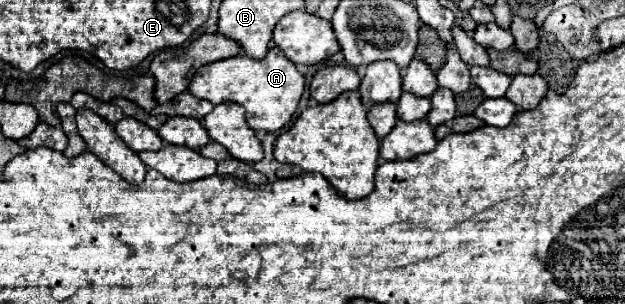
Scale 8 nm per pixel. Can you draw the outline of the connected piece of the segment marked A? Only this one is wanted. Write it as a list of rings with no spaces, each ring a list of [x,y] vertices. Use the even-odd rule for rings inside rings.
[[[270,48],[262,60],[252,60],[248,56],[232,56],[220,62],[202,66],[192,82],[190,92],[196,98],[206,98],[212,104],[236,102],[246,108],[246,122],[252,130],[274,132],[280,130],[296,112],[298,100],[304,92],[304,74],[296,64],[280,52],[280,48]]]

